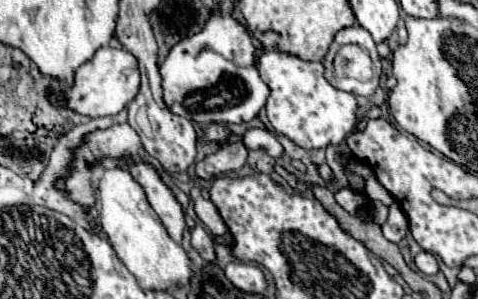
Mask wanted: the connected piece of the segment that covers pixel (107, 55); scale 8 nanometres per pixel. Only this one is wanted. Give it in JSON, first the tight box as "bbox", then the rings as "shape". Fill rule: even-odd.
{"bbox":[64,46,140,118],"shape":[[[104,46],[94,54],[94,58],[88,64],[82,64],[76,70],[76,82],[72,84],[72,88],[64,92],[64,96],[68,98],[68,108],[72,108],[78,114],[96,118],[118,114],[130,100],[136,98],[138,90],[140,90],[140,70],[136,56],[124,48]]]}

